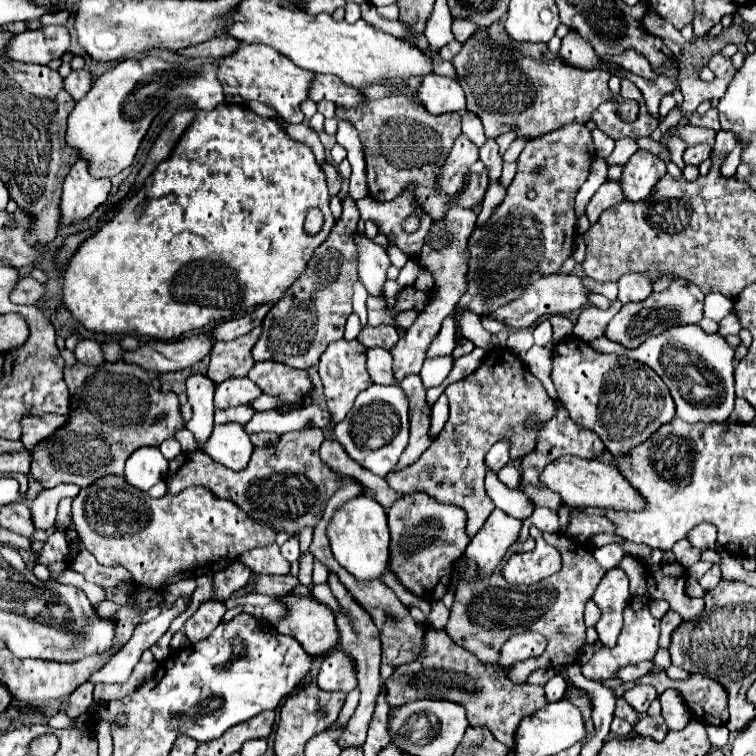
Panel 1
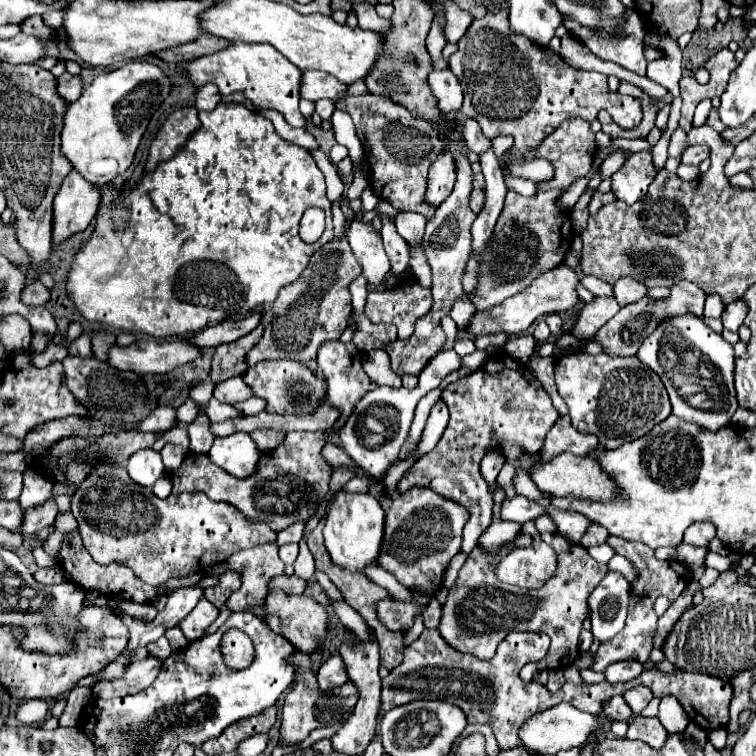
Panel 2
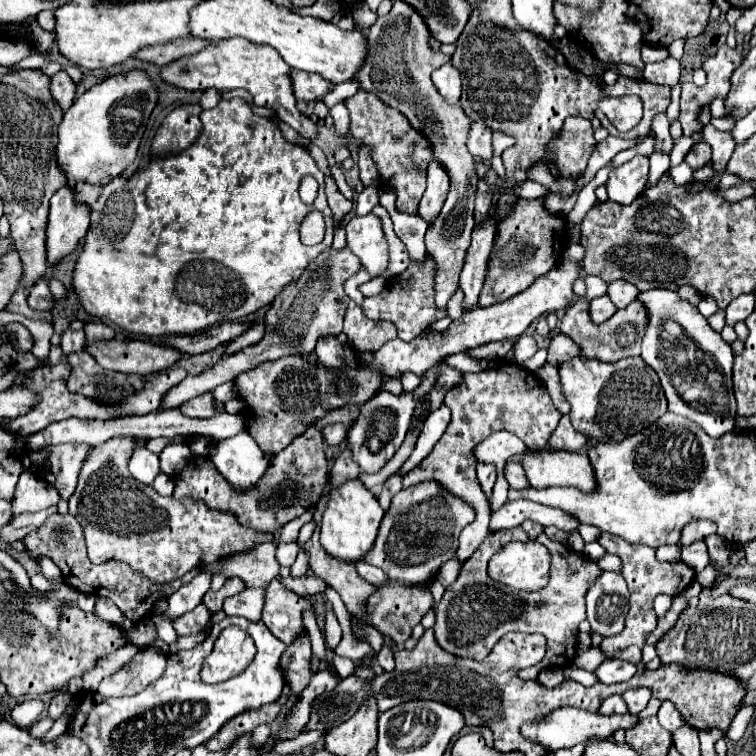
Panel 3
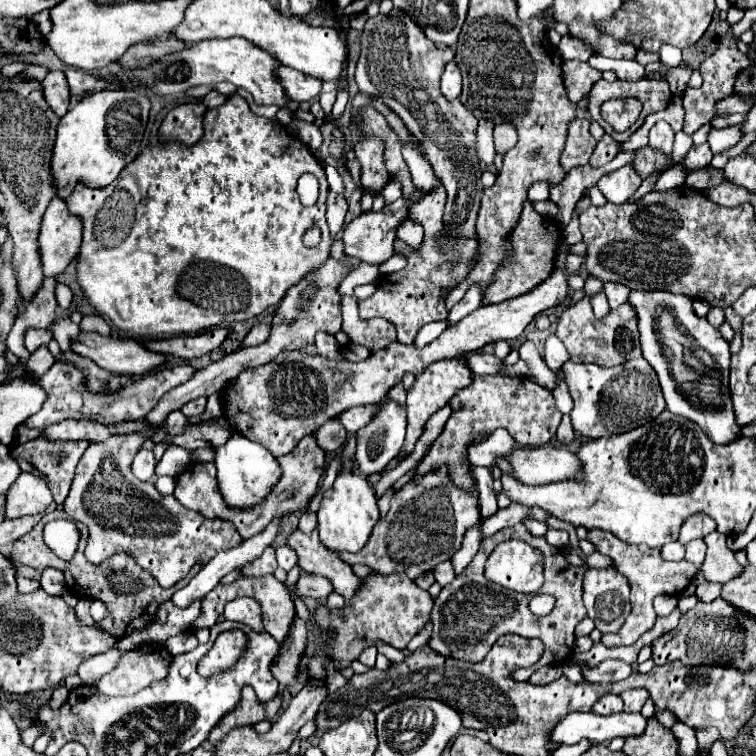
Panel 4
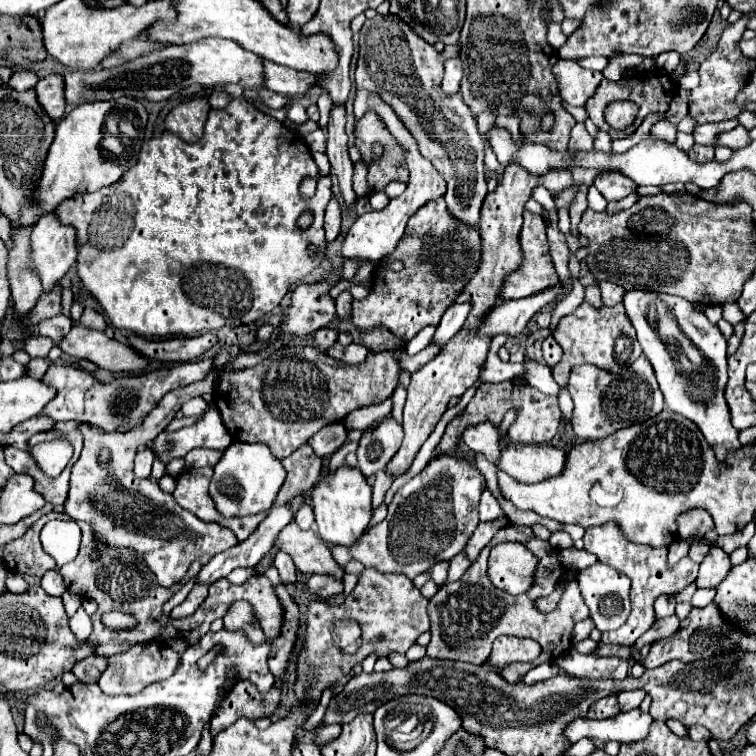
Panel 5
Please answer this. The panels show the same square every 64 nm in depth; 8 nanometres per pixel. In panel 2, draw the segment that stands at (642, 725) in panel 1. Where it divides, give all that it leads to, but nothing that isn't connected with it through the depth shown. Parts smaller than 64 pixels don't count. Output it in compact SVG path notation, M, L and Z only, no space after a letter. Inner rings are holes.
M634 716L630 720L628 738L632 738L632 740L646 740L646 744L652 744L652 748L660 748L664 744L666 736L668 736L668 732L658 718Z

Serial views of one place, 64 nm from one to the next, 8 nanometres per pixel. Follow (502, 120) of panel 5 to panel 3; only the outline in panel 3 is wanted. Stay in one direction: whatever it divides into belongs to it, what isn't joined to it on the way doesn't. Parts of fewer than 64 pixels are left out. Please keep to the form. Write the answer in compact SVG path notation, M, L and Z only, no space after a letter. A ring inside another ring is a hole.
M494 132L492 134L492 146L494 146L494 156L500 156L506 148L510 148L514 144L512 136L506 136L502 132Z

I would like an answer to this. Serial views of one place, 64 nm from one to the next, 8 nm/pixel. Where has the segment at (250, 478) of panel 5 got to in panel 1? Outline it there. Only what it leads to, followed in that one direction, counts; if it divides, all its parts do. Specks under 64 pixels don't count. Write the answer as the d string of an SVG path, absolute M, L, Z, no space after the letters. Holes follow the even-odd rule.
M238 422L216 424L210 438L202 446L198 446L198 450L208 454L214 462L220 462L232 470L246 468L252 448L254 446L248 432Z

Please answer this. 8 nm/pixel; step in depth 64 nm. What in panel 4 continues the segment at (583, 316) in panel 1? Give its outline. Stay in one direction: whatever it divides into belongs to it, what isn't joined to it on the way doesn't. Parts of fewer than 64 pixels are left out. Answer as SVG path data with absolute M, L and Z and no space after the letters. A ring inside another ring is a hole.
M604 292L602 294L596 294L592 298L592 308L594 308L594 316L596 318L604 318L610 312L610 306L608 306L608 300L606 300Z

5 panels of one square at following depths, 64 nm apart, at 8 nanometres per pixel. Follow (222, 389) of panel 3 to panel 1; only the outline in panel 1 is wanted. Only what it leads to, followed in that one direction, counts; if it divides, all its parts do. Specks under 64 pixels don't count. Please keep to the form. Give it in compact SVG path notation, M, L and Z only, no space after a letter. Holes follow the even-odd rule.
M228 378L222 384L216 386L216 394L214 394L214 406L218 410L226 410L226 408L234 408L240 404L248 404L254 398L258 398L262 394L262 390L250 382L248 378Z

